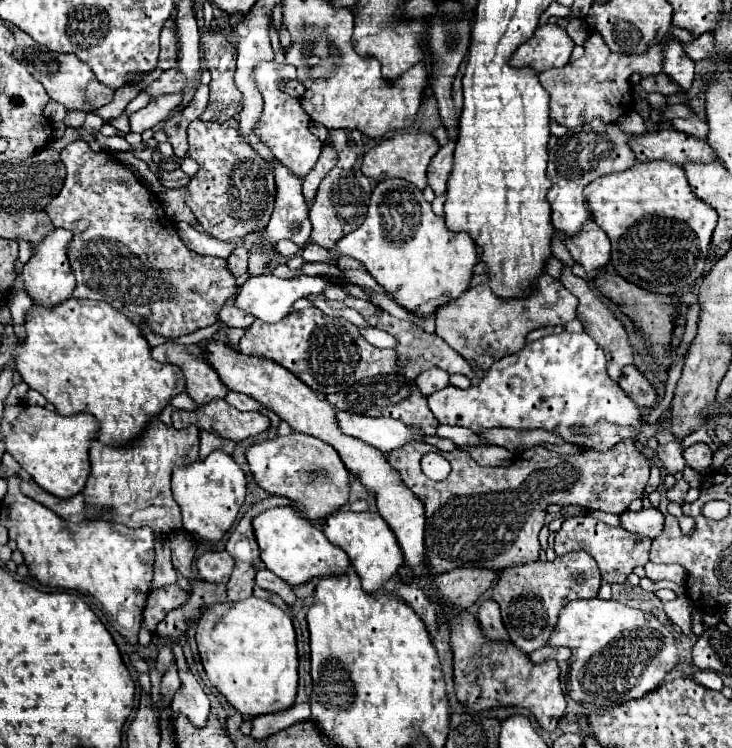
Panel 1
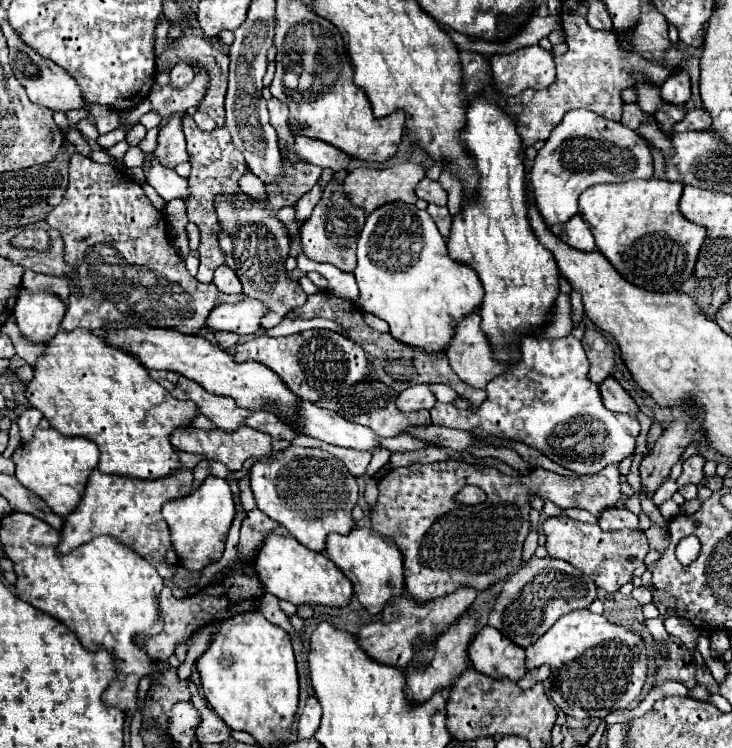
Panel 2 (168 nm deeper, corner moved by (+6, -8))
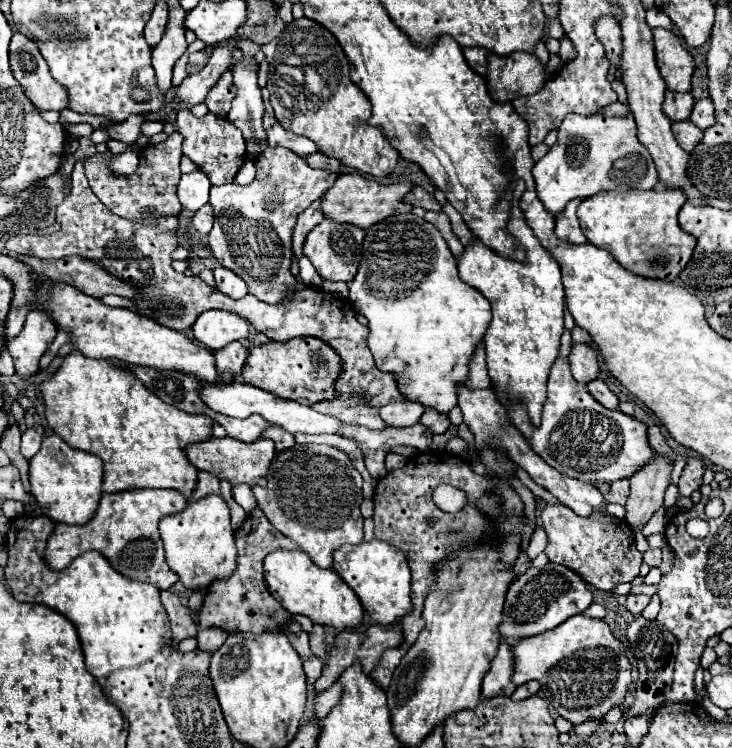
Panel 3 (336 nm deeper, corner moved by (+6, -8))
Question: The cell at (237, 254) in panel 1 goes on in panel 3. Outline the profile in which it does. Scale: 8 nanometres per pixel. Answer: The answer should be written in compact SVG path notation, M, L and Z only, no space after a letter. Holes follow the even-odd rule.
M218 266L214 270L214 278L216 278L216 290L224 292L226 296L230 296L234 300L238 300L238 298L248 294L248 288L246 288L244 280L240 280L240 276L236 276L234 272L228 272L222 266Z

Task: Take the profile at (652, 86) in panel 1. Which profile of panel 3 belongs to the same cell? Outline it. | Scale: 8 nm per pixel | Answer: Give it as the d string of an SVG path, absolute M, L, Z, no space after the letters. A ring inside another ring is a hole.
M682 120L682 122L672 122L672 132L676 136L676 142L680 144L682 150L692 152L692 148L700 142L702 138L702 130L696 128L690 120Z

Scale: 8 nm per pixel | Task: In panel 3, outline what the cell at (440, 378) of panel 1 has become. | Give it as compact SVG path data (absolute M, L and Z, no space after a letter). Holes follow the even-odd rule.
M400 400L400 402L390 402L380 408L382 420L386 420L388 426L394 428L404 428L404 426L414 426L424 412L424 406L420 402L412 400Z

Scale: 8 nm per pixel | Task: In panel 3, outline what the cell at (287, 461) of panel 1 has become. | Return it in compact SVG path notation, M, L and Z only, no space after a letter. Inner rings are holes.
M308 444L304 448L294 448L292 458L288 458L286 452L278 452L268 468L266 474L266 486L252 486L252 492L258 500L258 508L266 514L266 518L272 522L274 528L290 536L320 568L332 566L332 552L342 544L358 544L362 542L362 516L360 516L360 504L362 504L362 476L352 466L350 458L336 448L324 446L324 444Z

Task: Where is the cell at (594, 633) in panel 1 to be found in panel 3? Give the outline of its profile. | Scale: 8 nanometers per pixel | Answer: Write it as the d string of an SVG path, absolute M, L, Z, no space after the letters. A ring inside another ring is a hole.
M576 614L554 630L516 640L512 646L516 646L514 684L538 680L546 704L572 724L604 718L614 706L622 706L632 684L632 664L626 658L624 644L610 632L604 620L586 614Z

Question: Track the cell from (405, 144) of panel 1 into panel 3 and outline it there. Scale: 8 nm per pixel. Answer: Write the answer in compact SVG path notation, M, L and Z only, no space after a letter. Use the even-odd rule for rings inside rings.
M342 174L334 182L334 186L324 194L322 198L322 212L326 218L332 218L336 222L348 222L354 226L360 226L368 230L372 224L392 216L410 212L412 204L402 202L402 198L412 190L410 182L396 182L396 184L380 184L372 178L364 178L362 174Z

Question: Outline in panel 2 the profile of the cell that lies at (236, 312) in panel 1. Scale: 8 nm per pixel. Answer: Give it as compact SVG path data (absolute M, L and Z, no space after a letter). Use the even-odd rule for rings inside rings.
M216 332L214 338L216 338L220 350L228 350L228 348L236 346L238 340L240 340L240 336L238 334L232 334L232 332Z

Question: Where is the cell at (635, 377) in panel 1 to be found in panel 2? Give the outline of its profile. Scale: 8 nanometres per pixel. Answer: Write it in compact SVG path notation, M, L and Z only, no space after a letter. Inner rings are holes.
M608 376L598 388L600 388L602 402L608 410L622 412L622 414L632 414L632 416L638 412L636 402L628 396L628 392L622 390L622 386L612 376Z

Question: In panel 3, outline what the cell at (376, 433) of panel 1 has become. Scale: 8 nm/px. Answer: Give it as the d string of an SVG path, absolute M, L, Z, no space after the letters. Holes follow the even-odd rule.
M234 382L234 384L202 384L202 398L206 400L206 404L226 416L232 418L244 418L250 414L260 414L264 420L268 420L270 424L278 424L282 426L286 432L296 434L296 432L304 432L304 434L336 434L342 430L342 422L334 416L328 414L320 414L316 412L312 406L304 406L286 398L278 398L262 388L256 388L252 384L244 384L244 382Z

